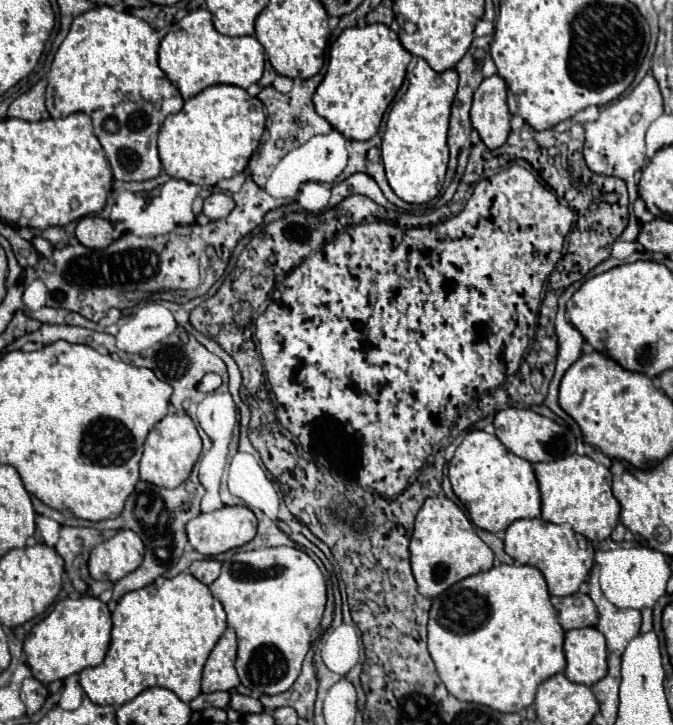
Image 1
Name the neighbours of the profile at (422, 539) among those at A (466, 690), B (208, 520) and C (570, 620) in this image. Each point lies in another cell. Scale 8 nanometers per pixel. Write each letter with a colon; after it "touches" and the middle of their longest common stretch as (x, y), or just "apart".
A: touches (464, 578)
B: apart
C: apart

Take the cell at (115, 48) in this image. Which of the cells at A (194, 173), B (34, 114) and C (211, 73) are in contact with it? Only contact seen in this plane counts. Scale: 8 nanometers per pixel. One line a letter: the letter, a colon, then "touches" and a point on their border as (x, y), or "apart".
A: touches (159, 131)
B: touches (44, 96)
C: touches (165, 72)

